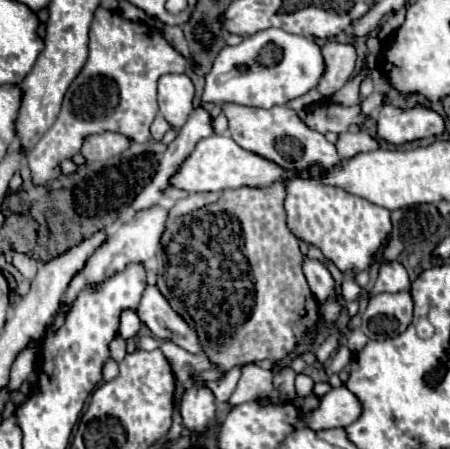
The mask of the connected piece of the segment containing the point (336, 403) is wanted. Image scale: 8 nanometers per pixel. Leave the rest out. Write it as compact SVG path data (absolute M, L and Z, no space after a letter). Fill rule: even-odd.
M341 385L323 395L321 405L309 415L303 415L303 421L307 427L319 431L329 427L347 427L355 423L361 413L361 401L345 385Z

